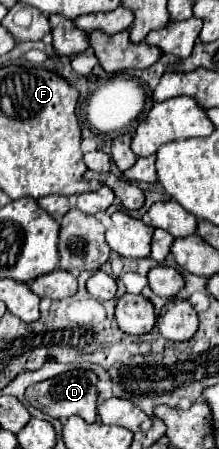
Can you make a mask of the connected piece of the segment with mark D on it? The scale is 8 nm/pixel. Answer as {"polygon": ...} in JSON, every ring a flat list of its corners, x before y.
{"polygon":[[75,368,75,370,69,370,69,372,63,372,55,378,49,378,49,380,43,380,39,384,33,384,27,388,25,396,27,400,39,408,41,412,45,412,47,416,53,416,53,418,69,418,69,416,81,416,85,422,95,422,97,420,97,382,99,382,99,376,93,372,93,370,81,370,81,368]]}

